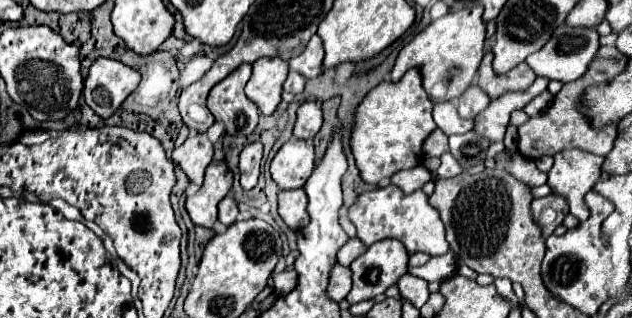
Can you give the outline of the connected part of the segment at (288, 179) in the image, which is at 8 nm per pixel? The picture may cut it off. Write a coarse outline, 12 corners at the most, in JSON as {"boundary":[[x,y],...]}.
{"boundary":[[287,141],[271,161],[279,189],[299,189],[315,167],[313,141]]}

